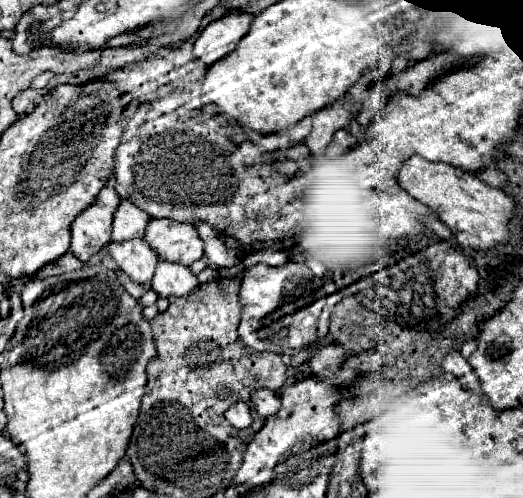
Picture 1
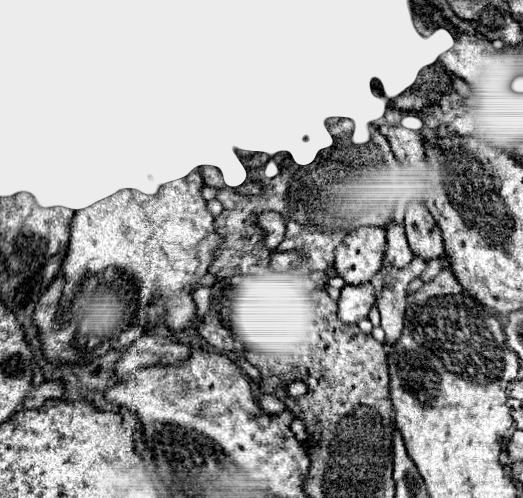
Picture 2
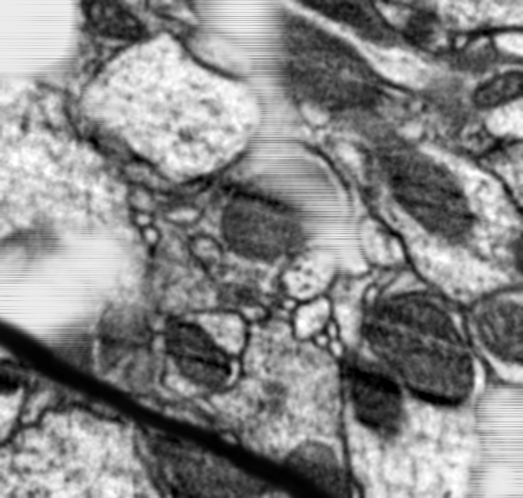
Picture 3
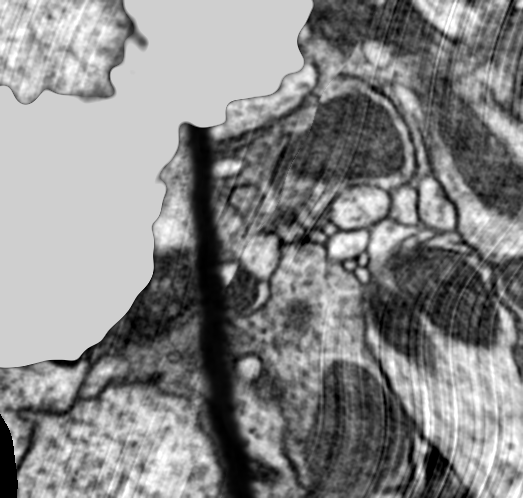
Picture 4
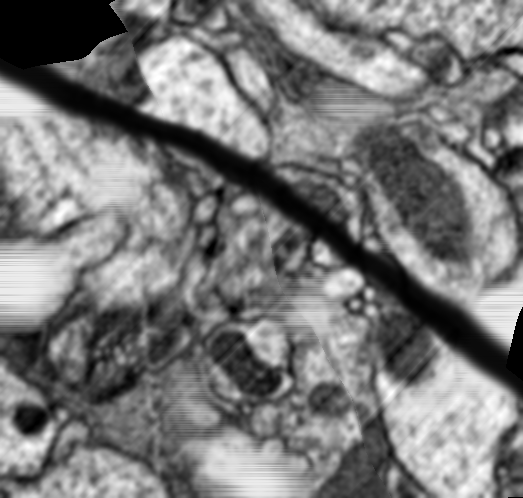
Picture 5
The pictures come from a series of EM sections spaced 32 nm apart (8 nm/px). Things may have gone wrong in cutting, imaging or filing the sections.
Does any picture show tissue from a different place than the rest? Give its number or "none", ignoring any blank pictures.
none

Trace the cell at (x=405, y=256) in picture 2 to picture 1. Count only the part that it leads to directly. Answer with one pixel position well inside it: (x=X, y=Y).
(x=129, y=222)

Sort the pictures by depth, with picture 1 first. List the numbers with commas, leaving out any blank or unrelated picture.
1, 5, 4, 3, 2

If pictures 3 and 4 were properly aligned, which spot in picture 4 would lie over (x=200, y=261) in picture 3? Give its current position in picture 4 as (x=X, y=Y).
(x=238, y=211)

